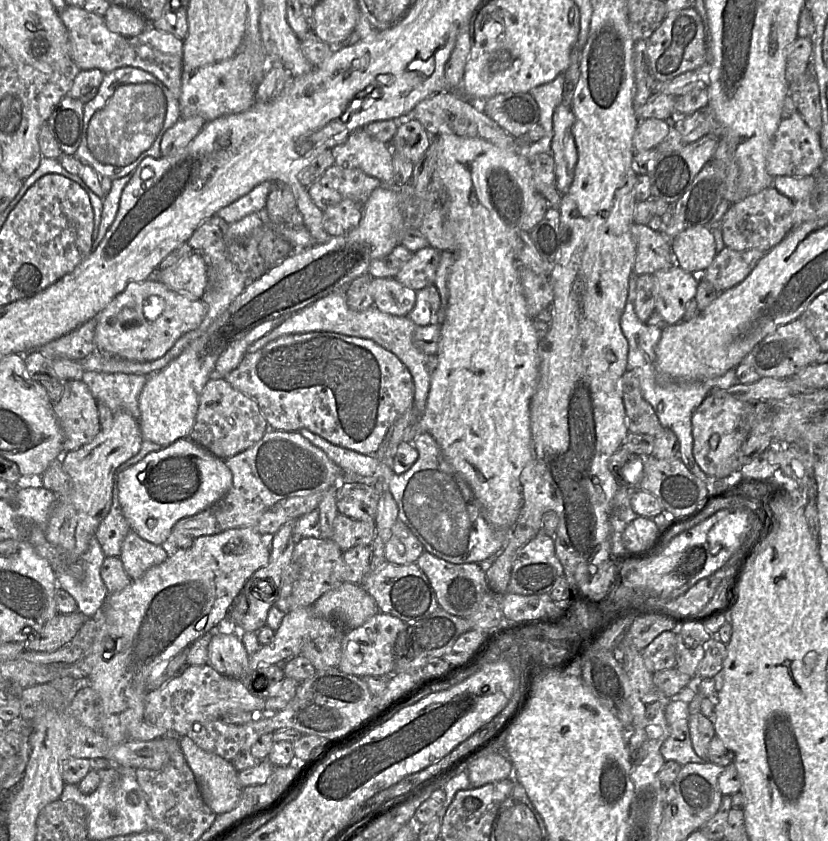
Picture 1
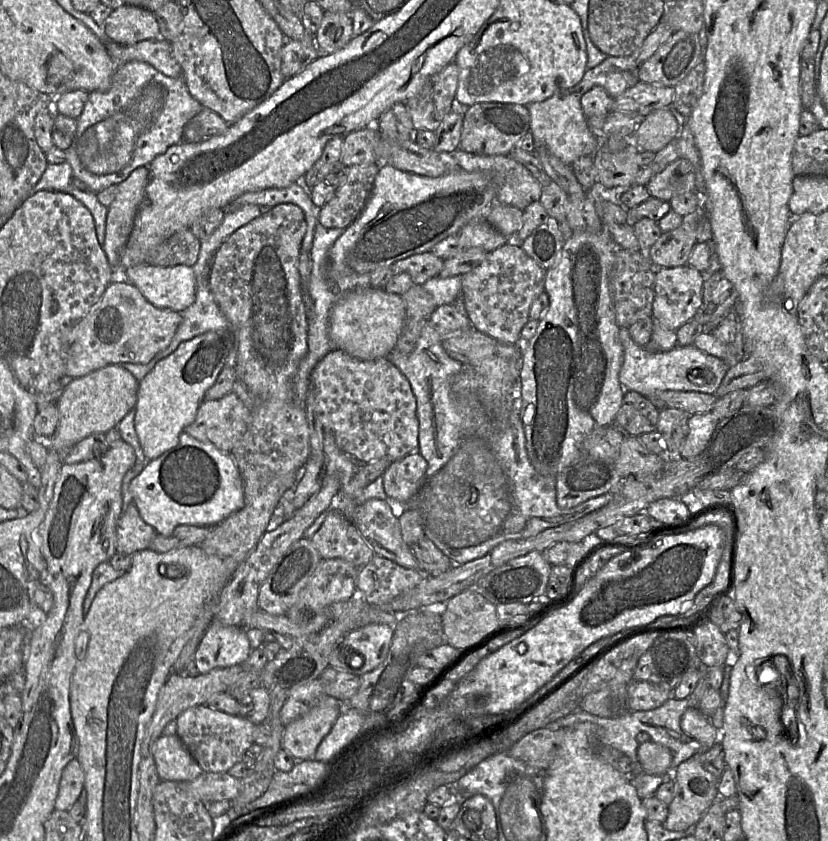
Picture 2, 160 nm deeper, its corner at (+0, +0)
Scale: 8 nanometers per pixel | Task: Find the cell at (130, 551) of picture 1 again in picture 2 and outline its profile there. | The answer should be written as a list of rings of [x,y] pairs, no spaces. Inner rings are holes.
[[[133,501],[120,515],[116,525],[116,551],[132,555],[149,549],[157,532],[140,516]]]

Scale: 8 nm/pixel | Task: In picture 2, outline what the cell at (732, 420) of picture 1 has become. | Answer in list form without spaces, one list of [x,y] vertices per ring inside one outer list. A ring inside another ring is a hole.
[[[712,412],[691,414],[688,434],[679,457],[690,459],[698,456],[707,446],[720,419]]]

